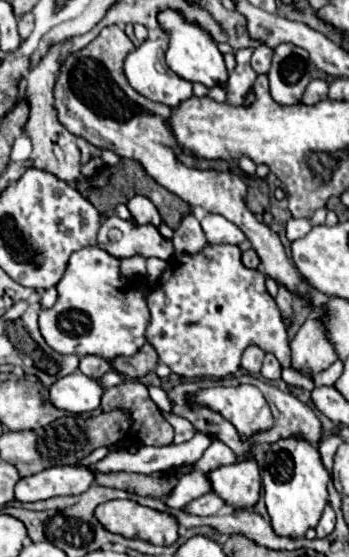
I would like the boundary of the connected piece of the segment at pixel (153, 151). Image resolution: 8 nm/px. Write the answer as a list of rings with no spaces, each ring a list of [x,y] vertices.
[[[106,26],[96,40],[92,40],[82,52],[66,58],[60,68],[60,76],[54,88],[54,100],[58,110],[58,120],[66,130],[78,138],[88,140],[96,148],[106,148],[116,152],[120,158],[138,160],[144,170],[166,190],[178,194],[190,206],[200,206],[206,212],[216,212],[234,222],[250,240],[252,248],[262,260],[262,270],[266,276],[280,284],[286,284],[292,292],[306,296],[306,286],[300,282],[296,268],[286,258],[284,246],[278,234],[256,220],[256,216],[246,206],[246,184],[240,176],[218,170],[198,170],[182,164],[178,160],[180,146],[172,128],[168,126],[172,118],[172,108],[152,102],[140,96],[126,80],[122,72],[124,58],[134,50],[134,44],[126,32],[118,26]]]

